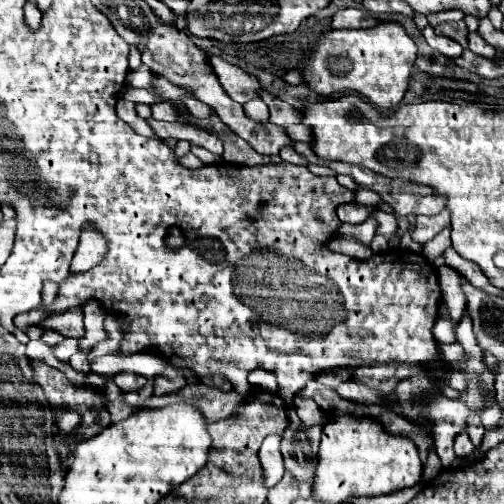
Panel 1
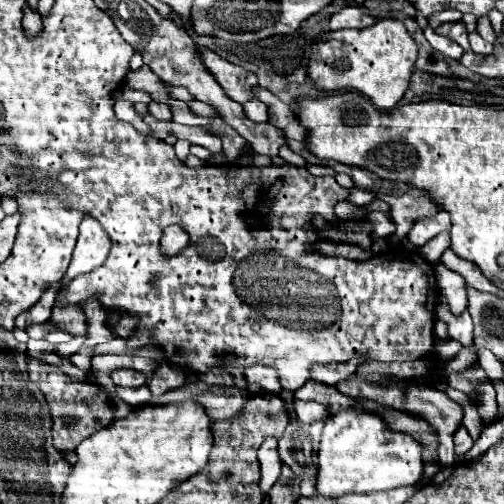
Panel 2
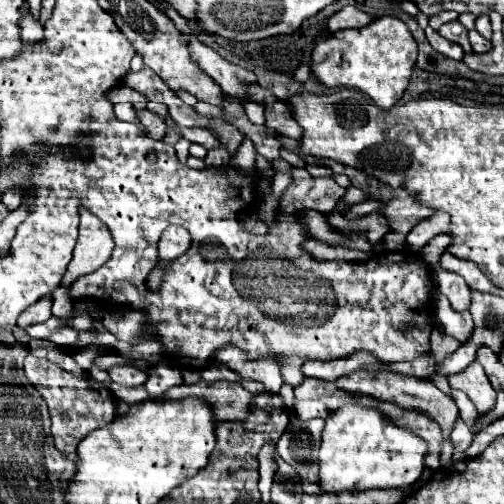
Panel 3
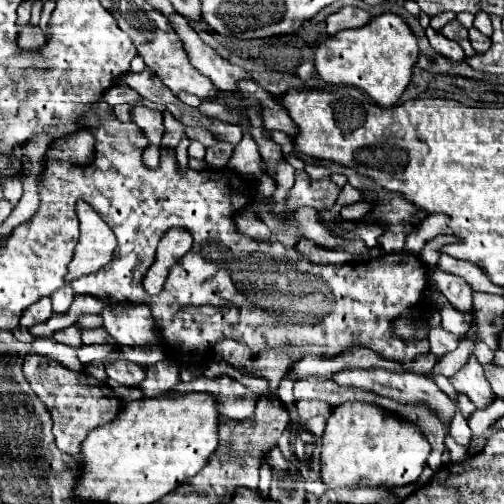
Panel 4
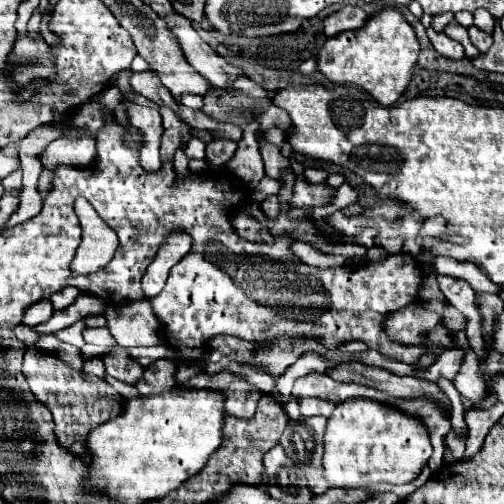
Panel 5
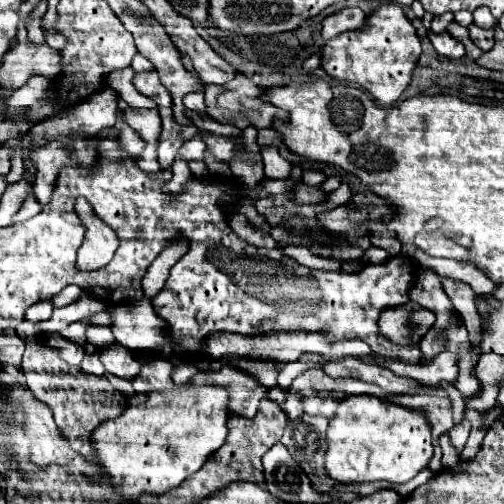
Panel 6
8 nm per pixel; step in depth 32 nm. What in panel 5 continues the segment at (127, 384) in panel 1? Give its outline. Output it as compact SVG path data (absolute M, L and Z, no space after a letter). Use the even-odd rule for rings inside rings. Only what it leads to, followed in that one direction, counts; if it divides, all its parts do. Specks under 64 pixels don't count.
M104 356L102 360L106 366L106 374L126 384L136 384L144 372L144 368L128 356Z

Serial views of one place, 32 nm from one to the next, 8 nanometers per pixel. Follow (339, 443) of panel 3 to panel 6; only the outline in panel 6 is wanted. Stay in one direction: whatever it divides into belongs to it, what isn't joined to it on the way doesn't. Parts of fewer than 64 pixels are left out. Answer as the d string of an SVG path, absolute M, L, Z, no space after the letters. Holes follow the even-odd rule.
M350 396L340 402L326 430L326 476L334 484L392 482L404 484L424 470L434 454L428 422L420 412L408 412L398 404L386 404L374 396Z

